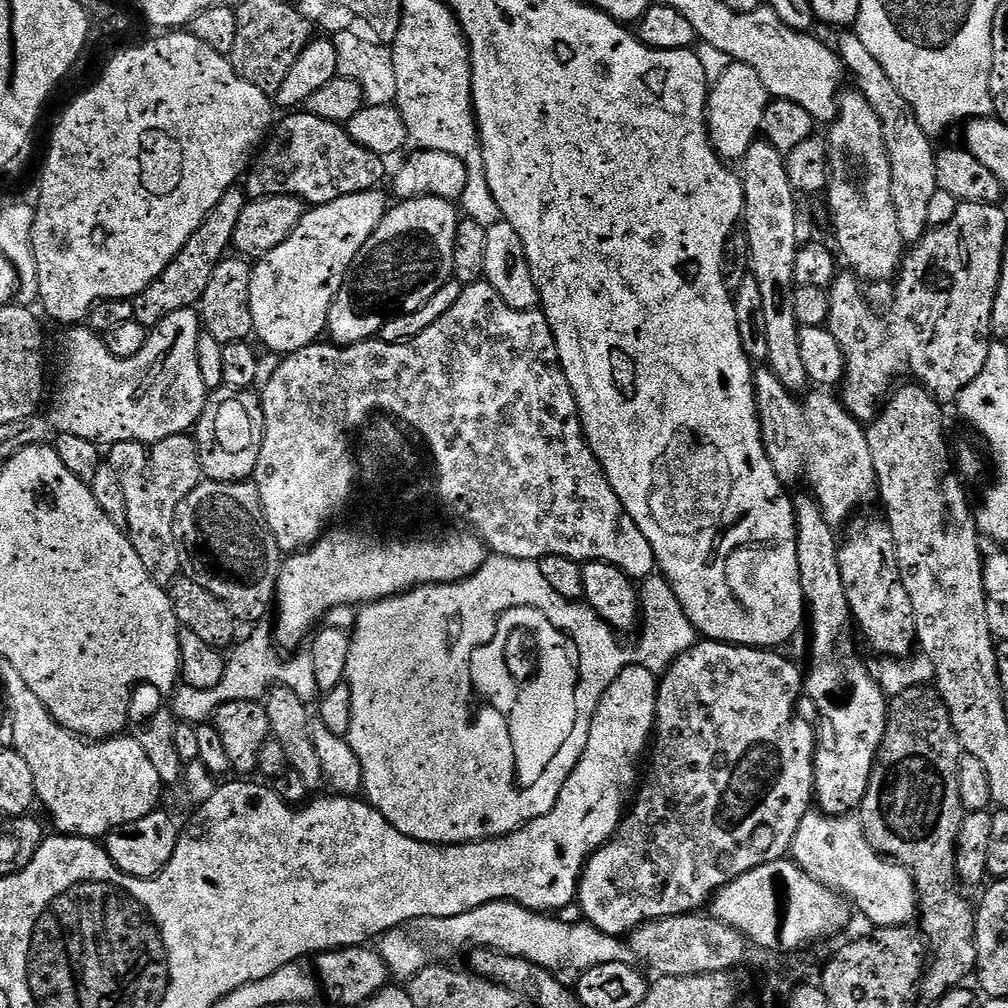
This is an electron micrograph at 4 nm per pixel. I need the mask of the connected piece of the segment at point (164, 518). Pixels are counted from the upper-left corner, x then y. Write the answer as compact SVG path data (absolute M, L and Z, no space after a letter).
M191 435L171 436L157 444L122 442L111 445L107 463L111 464L118 482L122 482L122 495L126 498L126 535L134 546L134 554L142 558L146 574L154 582L171 586L181 575L178 546L174 542L174 514L186 498L201 484L200 459L195 439Z

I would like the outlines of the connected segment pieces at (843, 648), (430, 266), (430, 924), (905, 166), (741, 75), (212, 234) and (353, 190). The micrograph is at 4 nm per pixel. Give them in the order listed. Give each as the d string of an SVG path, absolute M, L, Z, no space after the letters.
M815 495L796 496L796 537L798 538L798 570L806 609L806 628L812 631L812 669L806 672L806 696L816 703L816 791L815 803L828 816L846 816L855 813L870 786L870 774L878 750L886 734L889 697L875 675L868 673L862 657L856 653L854 621L850 602L846 602L846 586L842 586L842 570L838 562L840 544L833 525L828 524Z
M416 196L412 200L393 203L382 218L378 230L370 234L366 246L362 246L357 254L356 261L352 263L344 284L330 306L326 332L331 343L343 346L361 344L363 340L373 339L387 320L410 314L413 310L418 310L422 302L434 298L434 294L438 294L438 290L442 290L442 286L446 286L446 282L453 279L454 242L461 219L461 213L453 201L437 196Z
M491 900L489 904L466 910L466 914L454 914L454 918L418 918L394 926L378 940L380 957L386 962L388 973L400 982L416 977L424 968L433 967L438 950L460 952L463 948L492 948L514 958L526 958L557 974L567 968L579 974L594 966L606 966L610 962L635 965L637 958L631 947L621 937L598 930L593 924L567 924L564 920L552 920L551 915L533 912L513 900Z
M852 30L841 31L837 36L840 37L834 41L834 47L845 69L851 75L852 72L856 75L855 91L868 99L870 106L878 114L878 122L882 122L882 138L886 138L886 154L890 158L892 197L894 210L898 214L898 230L905 245L919 245L929 231L928 219L932 216L932 203L938 197L937 149L932 148L933 137L928 136L922 126L918 126L918 118L910 102L906 102L906 98L898 94L898 86L890 82L878 58L874 58L874 54L866 50L862 38L856 36Z
M732 63L730 70L722 74L722 78L711 85L708 93L708 138L716 155L725 162L740 162L747 153L748 147L757 139L762 126L762 114L766 114L766 106L770 97L762 78L750 66Z
M237 186L222 194L218 206L210 210L202 226L194 230L186 246L182 246L182 250L172 259L170 266L166 266L166 270L162 270L162 274L158 274L158 278L154 278L150 286L146 286L146 290L132 297L133 321L151 330L166 318L170 318L170 314L183 308L196 308L199 305L202 294L206 294L206 286L210 286L214 270L220 265L220 261L225 259L227 252L224 251L229 251L234 238L234 226L238 226L238 218L242 218L242 210L249 203L249 197L243 187Z
M296 110L285 116L288 117L281 124L279 121L275 125L274 131L259 149L254 163L246 173L246 192L252 200L261 200L267 196L297 196L305 205L315 206L381 187L380 183L384 180L385 157L372 153L366 146L359 145L348 133L345 125L326 122L326 118L318 118L306 110Z

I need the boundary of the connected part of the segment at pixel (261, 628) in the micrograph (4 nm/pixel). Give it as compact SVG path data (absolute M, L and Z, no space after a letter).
M257 625L248 638L243 638L231 649L227 660L225 661L224 674L221 682L214 686L213 690L197 690L190 685L183 683L179 685L171 695L172 705L170 705L173 715L183 723L198 725L207 723L212 715L215 715L217 709L226 702L259 700L264 696L262 683L265 681L269 685L277 685L276 672L272 668L277 668L282 663L277 645L272 637L271 629L266 625Z

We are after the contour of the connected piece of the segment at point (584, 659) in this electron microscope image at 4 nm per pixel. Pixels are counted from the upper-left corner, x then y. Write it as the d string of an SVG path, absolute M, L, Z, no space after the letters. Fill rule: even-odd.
M493 555L485 560L478 571L456 584L427 584L425 588L414 588L403 592L401 596L392 596L388 600L376 600L373 604L363 605L359 609L360 617L356 620L356 629L351 629L352 645L348 659L346 683L350 690L350 730L347 742L362 762L364 791L367 803L371 804L402 834L427 844L469 844L471 840L493 840L496 836L505 836L529 824L534 818L551 812L558 802L566 778L582 758L590 734L590 722L596 708L600 705L602 694L618 678L618 674L630 663L628 652L620 648L617 633L613 632L587 603L567 600L542 578L542 570L535 560L515 560L505 556ZM488 712L496 712L504 720L504 732L510 732L508 746L498 742L495 748L486 752L486 758L474 758L476 734L468 724L480 724Z

